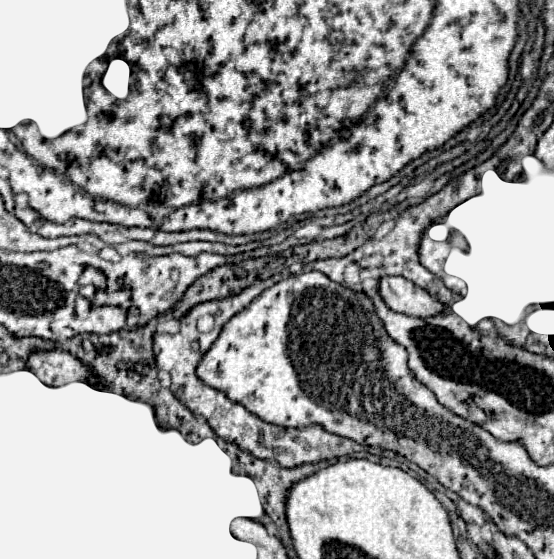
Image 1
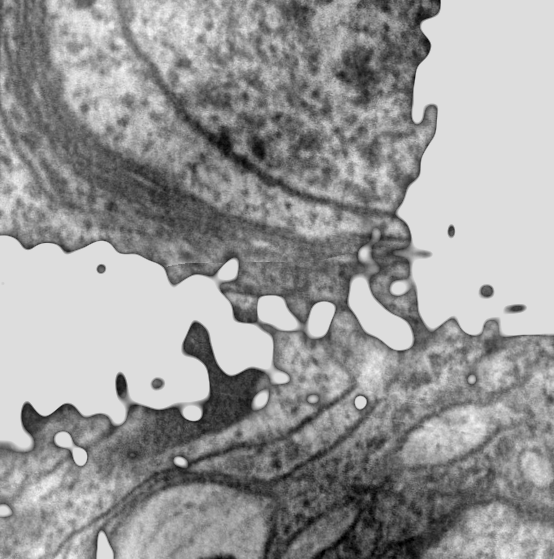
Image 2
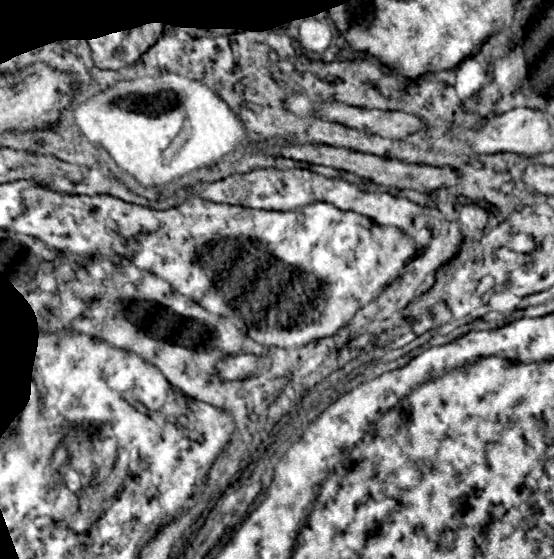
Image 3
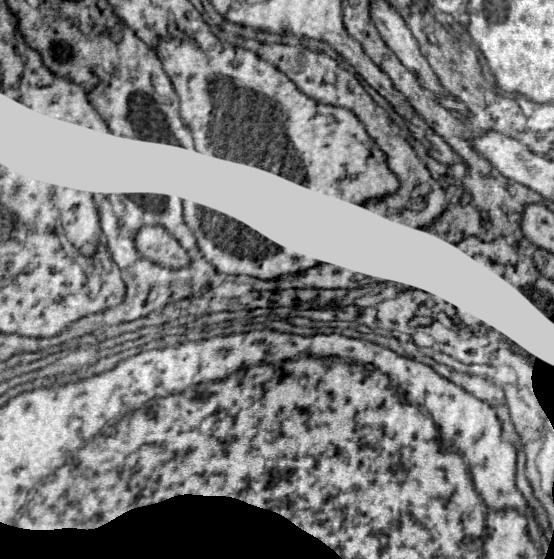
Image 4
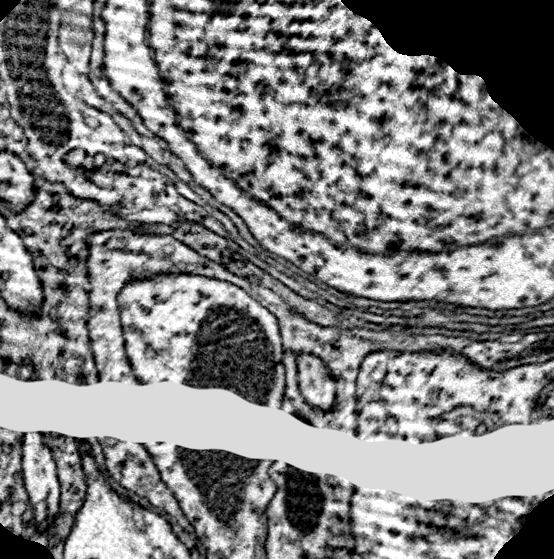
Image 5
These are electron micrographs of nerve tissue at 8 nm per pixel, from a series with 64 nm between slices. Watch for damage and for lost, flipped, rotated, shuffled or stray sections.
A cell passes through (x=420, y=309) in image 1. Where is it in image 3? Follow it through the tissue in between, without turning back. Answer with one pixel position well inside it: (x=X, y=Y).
(x=243, y=366)

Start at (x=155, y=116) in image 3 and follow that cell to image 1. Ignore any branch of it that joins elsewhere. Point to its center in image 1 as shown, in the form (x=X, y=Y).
(x=369, y=531)

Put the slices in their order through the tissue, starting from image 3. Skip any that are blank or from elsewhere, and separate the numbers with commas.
3, 4, 5, 2, 1

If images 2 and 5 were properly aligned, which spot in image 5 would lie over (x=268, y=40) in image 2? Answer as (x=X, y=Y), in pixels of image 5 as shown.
(x=428, y=132)

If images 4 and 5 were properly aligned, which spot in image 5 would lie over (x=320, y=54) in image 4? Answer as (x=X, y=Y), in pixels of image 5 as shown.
(x=121, y=477)

